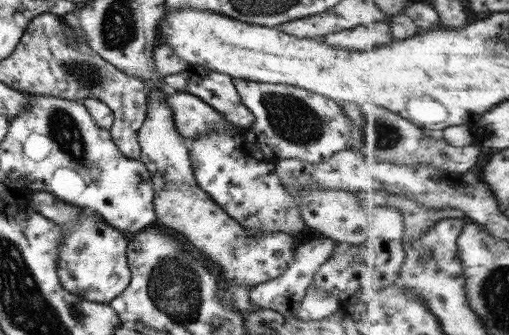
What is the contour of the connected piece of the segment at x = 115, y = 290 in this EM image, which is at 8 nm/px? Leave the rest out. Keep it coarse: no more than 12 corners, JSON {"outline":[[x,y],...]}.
{"outline":[[87,209],[58,224],[60,285],[103,307],[130,281],[129,236]]}

